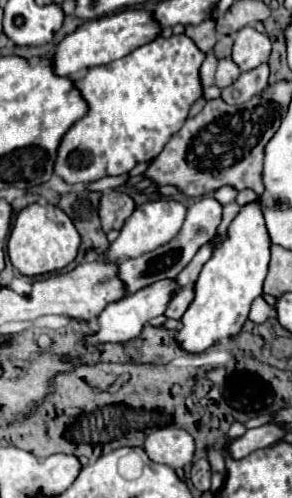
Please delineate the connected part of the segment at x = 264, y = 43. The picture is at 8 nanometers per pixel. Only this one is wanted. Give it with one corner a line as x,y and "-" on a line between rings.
244,27
236,33
232,47
232,61
242,69
250,71
268,61
270,55
270,39
258,33
254,27

